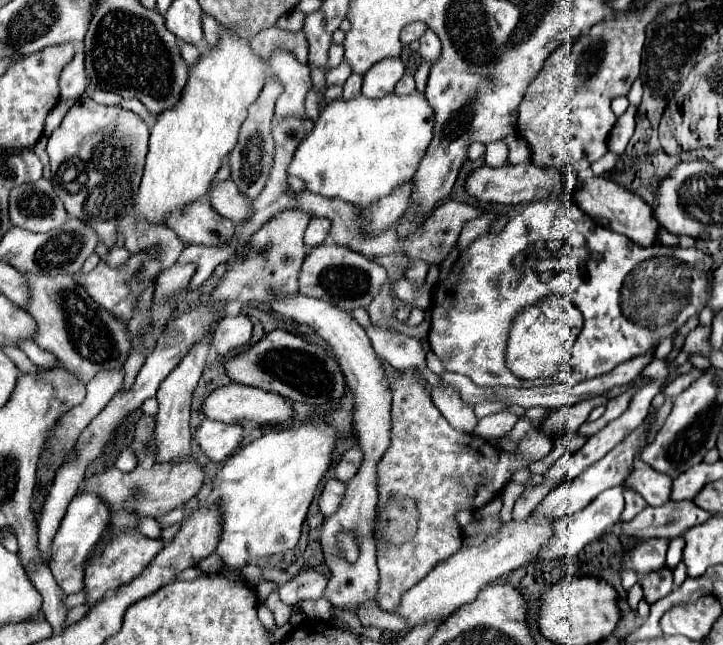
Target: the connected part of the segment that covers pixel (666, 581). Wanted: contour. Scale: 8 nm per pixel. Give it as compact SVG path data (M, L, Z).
M663 567L659 571L653 571L653 573L647 573L645 577L641 577L639 585L643 589L643 601L647 601L651 605L657 599L661 599L673 591L673 575L667 567Z

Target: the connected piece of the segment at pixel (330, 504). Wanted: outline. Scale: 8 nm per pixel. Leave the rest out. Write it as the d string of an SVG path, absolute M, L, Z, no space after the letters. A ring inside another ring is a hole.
M329 479L321 491L321 497L319 497L319 509L323 513L323 517L331 517L341 501L343 501L343 495L345 495L345 485L339 483L337 479Z

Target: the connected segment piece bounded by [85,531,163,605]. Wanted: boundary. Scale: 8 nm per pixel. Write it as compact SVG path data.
M131 531L127 535L121 537L113 537L111 543L107 543L103 547L103 553L99 557L95 557L87 569L85 569L85 591L87 591L87 605L95 605L99 599L103 599L103 595L107 591L115 591L121 585L131 583L133 579L137 579L153 561L153 557L163 549L161 541L153 541L147 539L145 535Z

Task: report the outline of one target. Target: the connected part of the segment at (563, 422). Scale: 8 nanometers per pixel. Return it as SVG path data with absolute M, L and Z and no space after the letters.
M603 396L591 397L570 407L553 410L544 420L542 427L547 435L562 434L576 430L587 421L589 413L600 405L606 405L608 399Z

